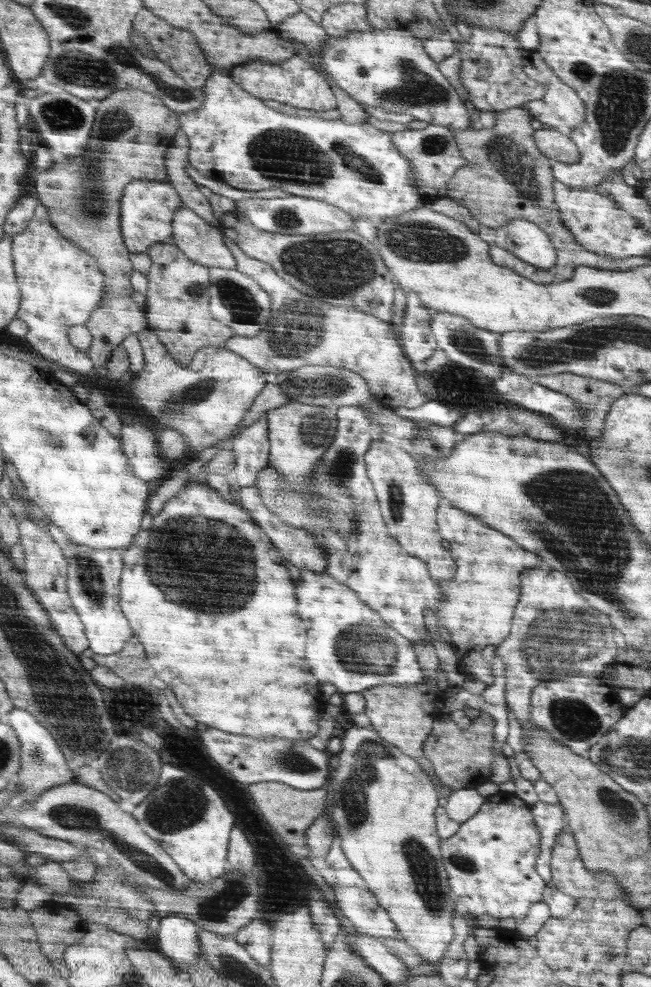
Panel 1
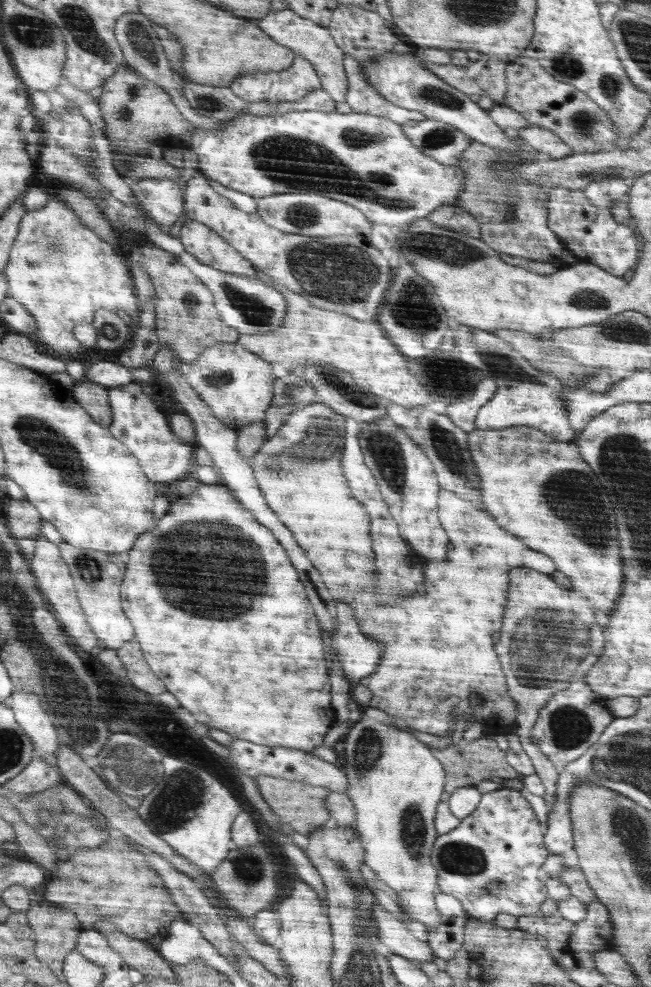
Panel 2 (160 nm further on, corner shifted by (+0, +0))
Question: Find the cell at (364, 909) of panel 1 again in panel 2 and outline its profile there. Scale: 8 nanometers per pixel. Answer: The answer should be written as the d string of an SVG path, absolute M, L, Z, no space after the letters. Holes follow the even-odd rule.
M383 907L373 908L373 915L379 932L379 940L396 955L415 962L431 962L435 958L426 941L416 939L406 927L405 921L390 914Z

